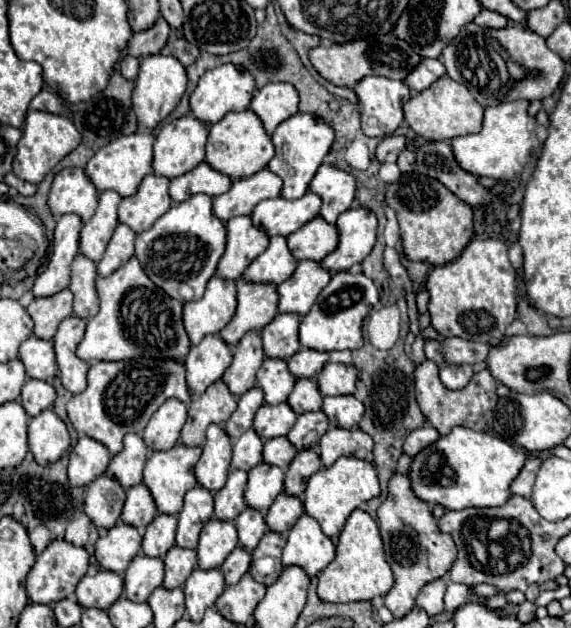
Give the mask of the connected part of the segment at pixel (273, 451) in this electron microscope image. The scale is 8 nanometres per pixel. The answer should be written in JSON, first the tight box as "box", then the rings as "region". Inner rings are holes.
{"box":[263,436,297,470],"region":[[[277,436],[277,438],[265,440],[263,462],[267,462],[267,464],[275,464],[275,466],[287,470],[287,466],[295,458],[295,454],[297,454],[297,448],[289,442],[287,436]]]}

